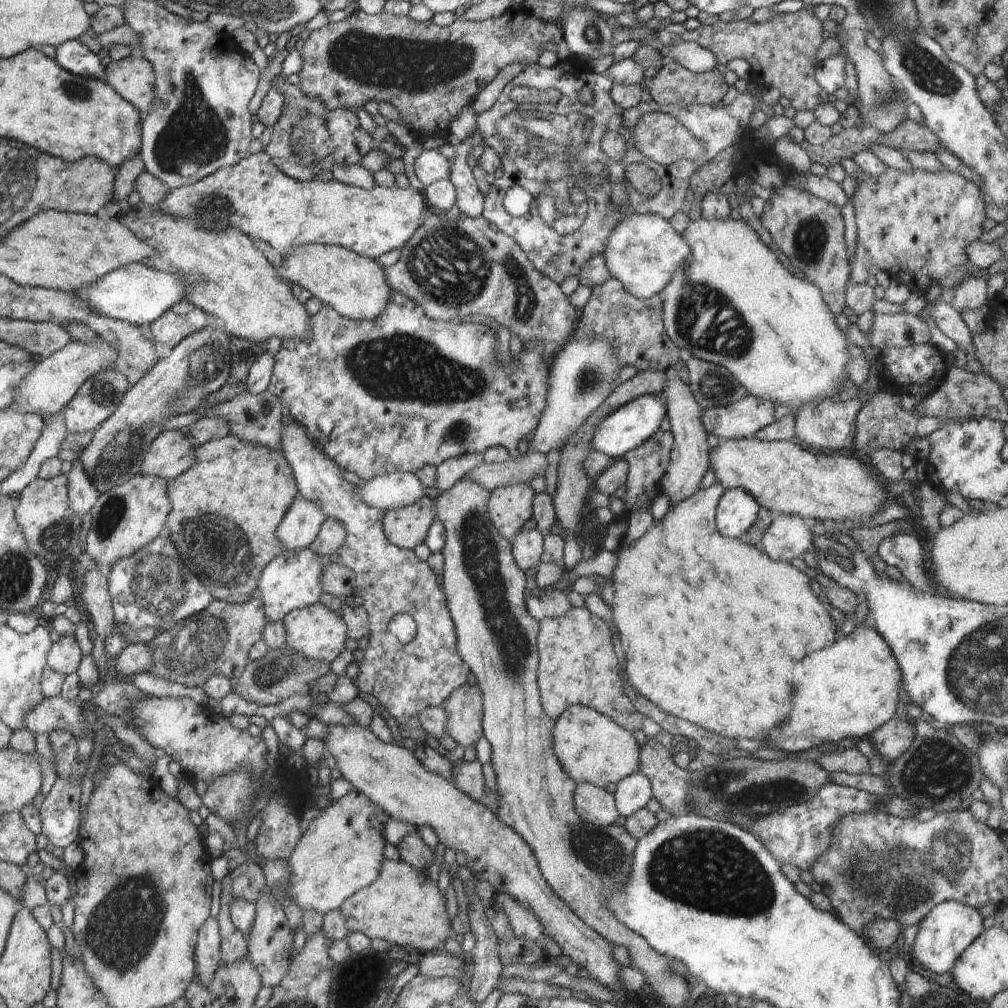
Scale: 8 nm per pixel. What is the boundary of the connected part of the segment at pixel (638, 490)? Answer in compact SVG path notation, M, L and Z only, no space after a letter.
M660 429L652 438L649 438L646 442L643 442L640 446L637 446L634 450L627 452L623 456L629 464L625 484L626 495L624 499L622 499L625 504L625 513L629 514L646 506L651 508L654 498L663 493L660 482L670 464L673 444L674 435L671 431L662 431Z

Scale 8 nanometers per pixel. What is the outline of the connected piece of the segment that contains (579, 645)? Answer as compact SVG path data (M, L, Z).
M586 606L572 607L561 617L546 617L539 622L537 634L539 667L537 685L544 712L556 720L572 705L586 705L611 718L628 732L642 732L646 716L633 705L624 693L614 653L610 628Z

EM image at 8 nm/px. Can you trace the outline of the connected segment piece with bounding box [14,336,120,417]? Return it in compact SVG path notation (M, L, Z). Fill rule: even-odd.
M98 336L93 343L82 341L68 341L60 350L53 352L45 358L38 359L36 368L21 382L14 394L14 401L25 413L40 413L42 416L52 416L74 398L91 376L111 368L120 362L119 352L104 338Z

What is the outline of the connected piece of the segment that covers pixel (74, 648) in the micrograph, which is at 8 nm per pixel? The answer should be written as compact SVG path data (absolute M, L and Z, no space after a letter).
M61 635L47 654L47 666L63 677L76 673L82 660L80 646L74 635Z

